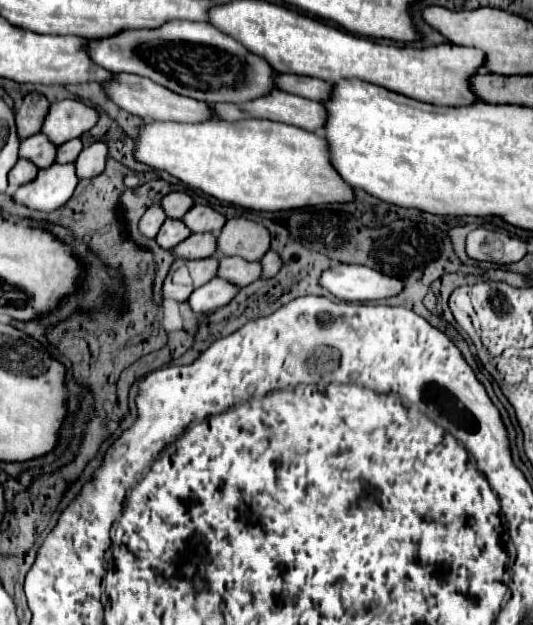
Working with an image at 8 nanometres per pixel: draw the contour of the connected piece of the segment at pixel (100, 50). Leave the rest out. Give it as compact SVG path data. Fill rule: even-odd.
M170 21L158 29L124 31L108 39L90 41L88 53L96 65L112 73L144 75L174 93L204 103L244 103L276 91L276 71L270 63L252 51L248 53L240 41L210 23Z

